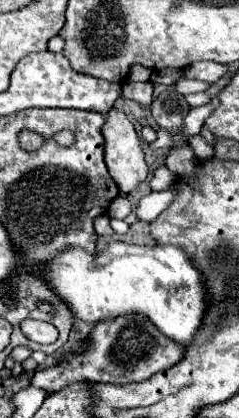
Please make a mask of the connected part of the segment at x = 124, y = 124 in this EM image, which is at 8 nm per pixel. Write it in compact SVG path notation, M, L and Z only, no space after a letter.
M111 109L107 113L103 139L105 163L113 181L119 185L121 193L133 191L141 181L147 179L147 165L135 127L123 111Z

